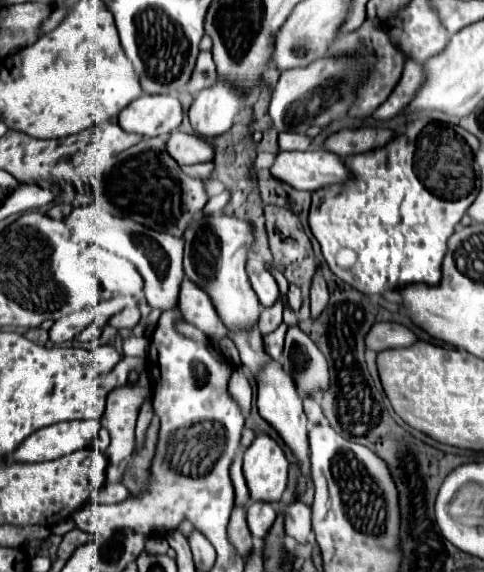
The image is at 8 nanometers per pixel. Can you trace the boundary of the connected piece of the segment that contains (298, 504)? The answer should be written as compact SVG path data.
M281 501L279 505L275 505L277 509L283 509L285 513L285 531L289 537L293 537L297 543L309 543L309 535L311 535L311 509L303 503L303 501L295 501L295 503L285 503Z

